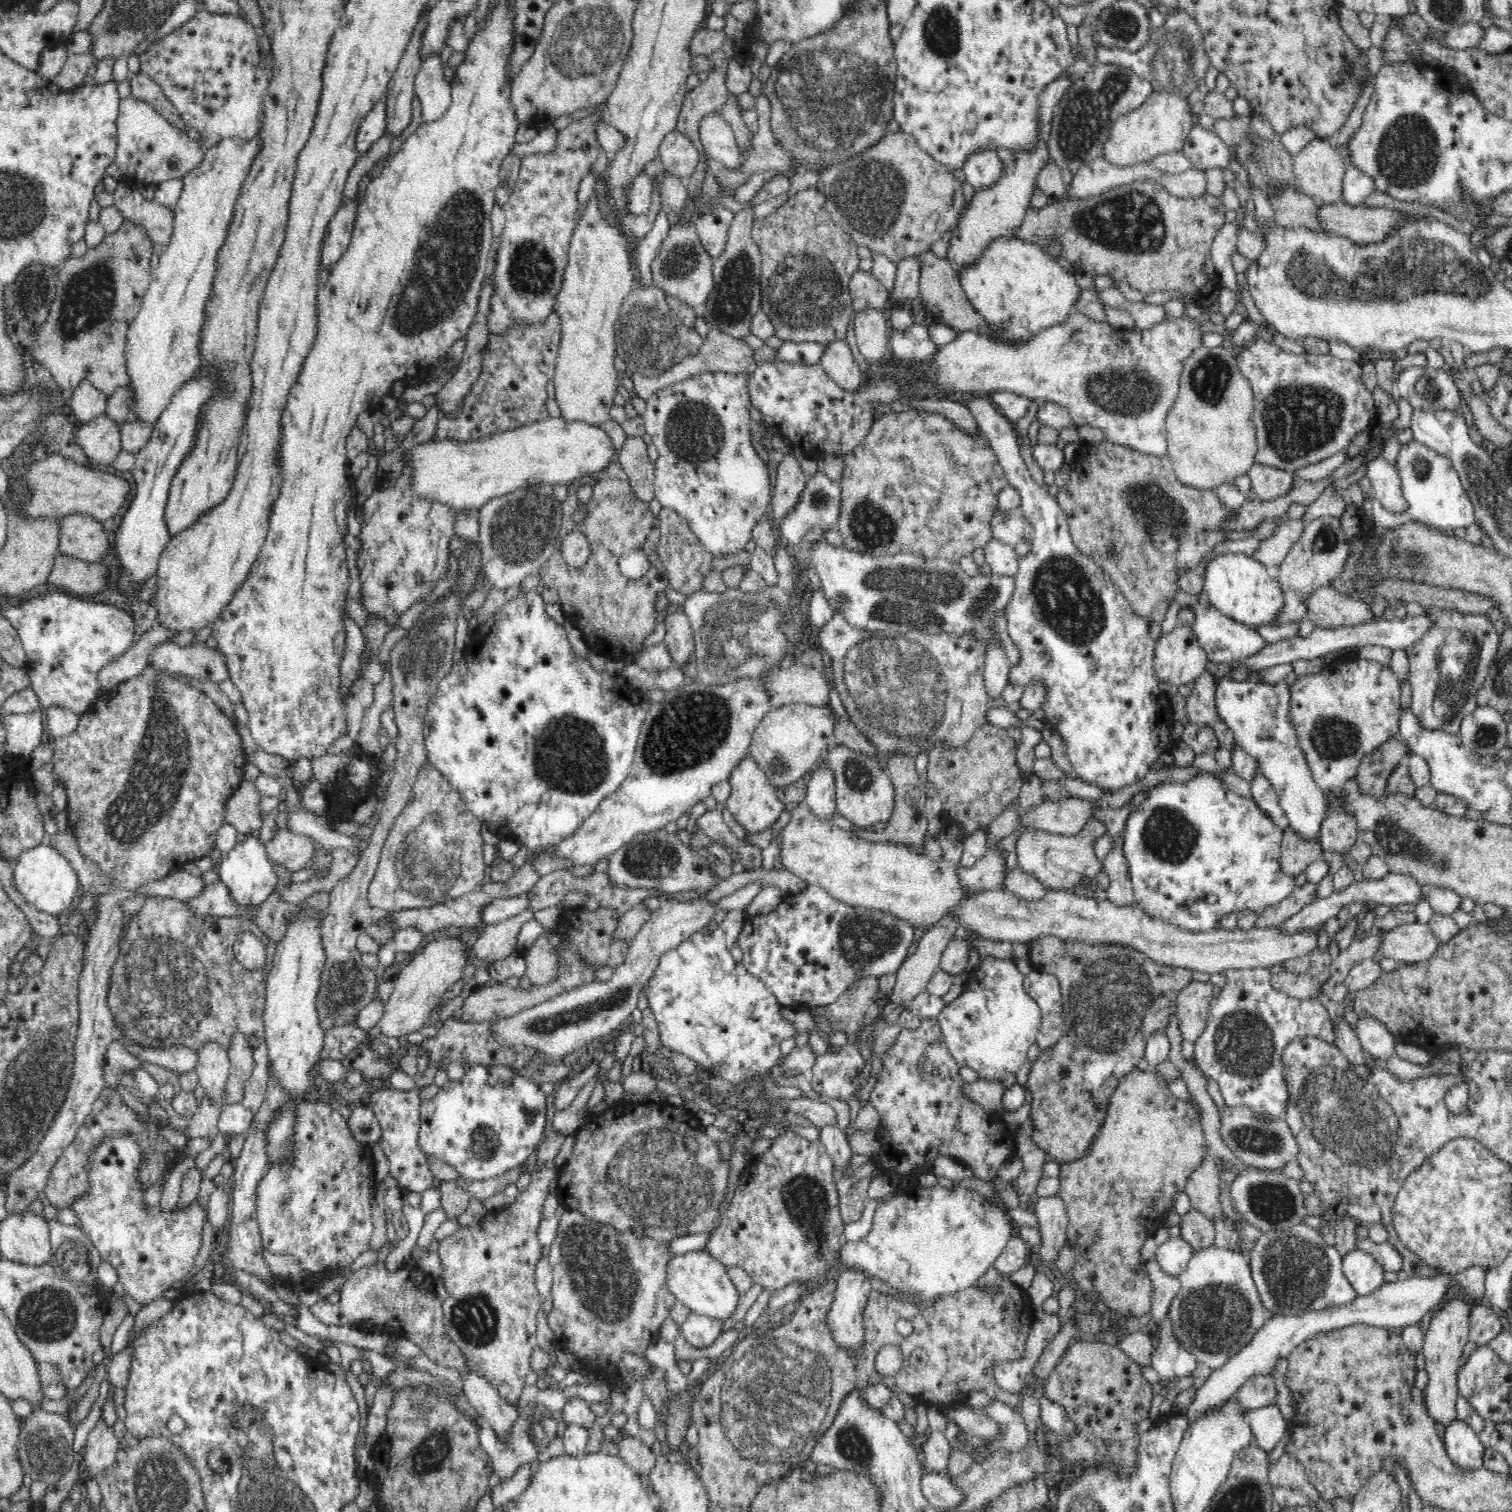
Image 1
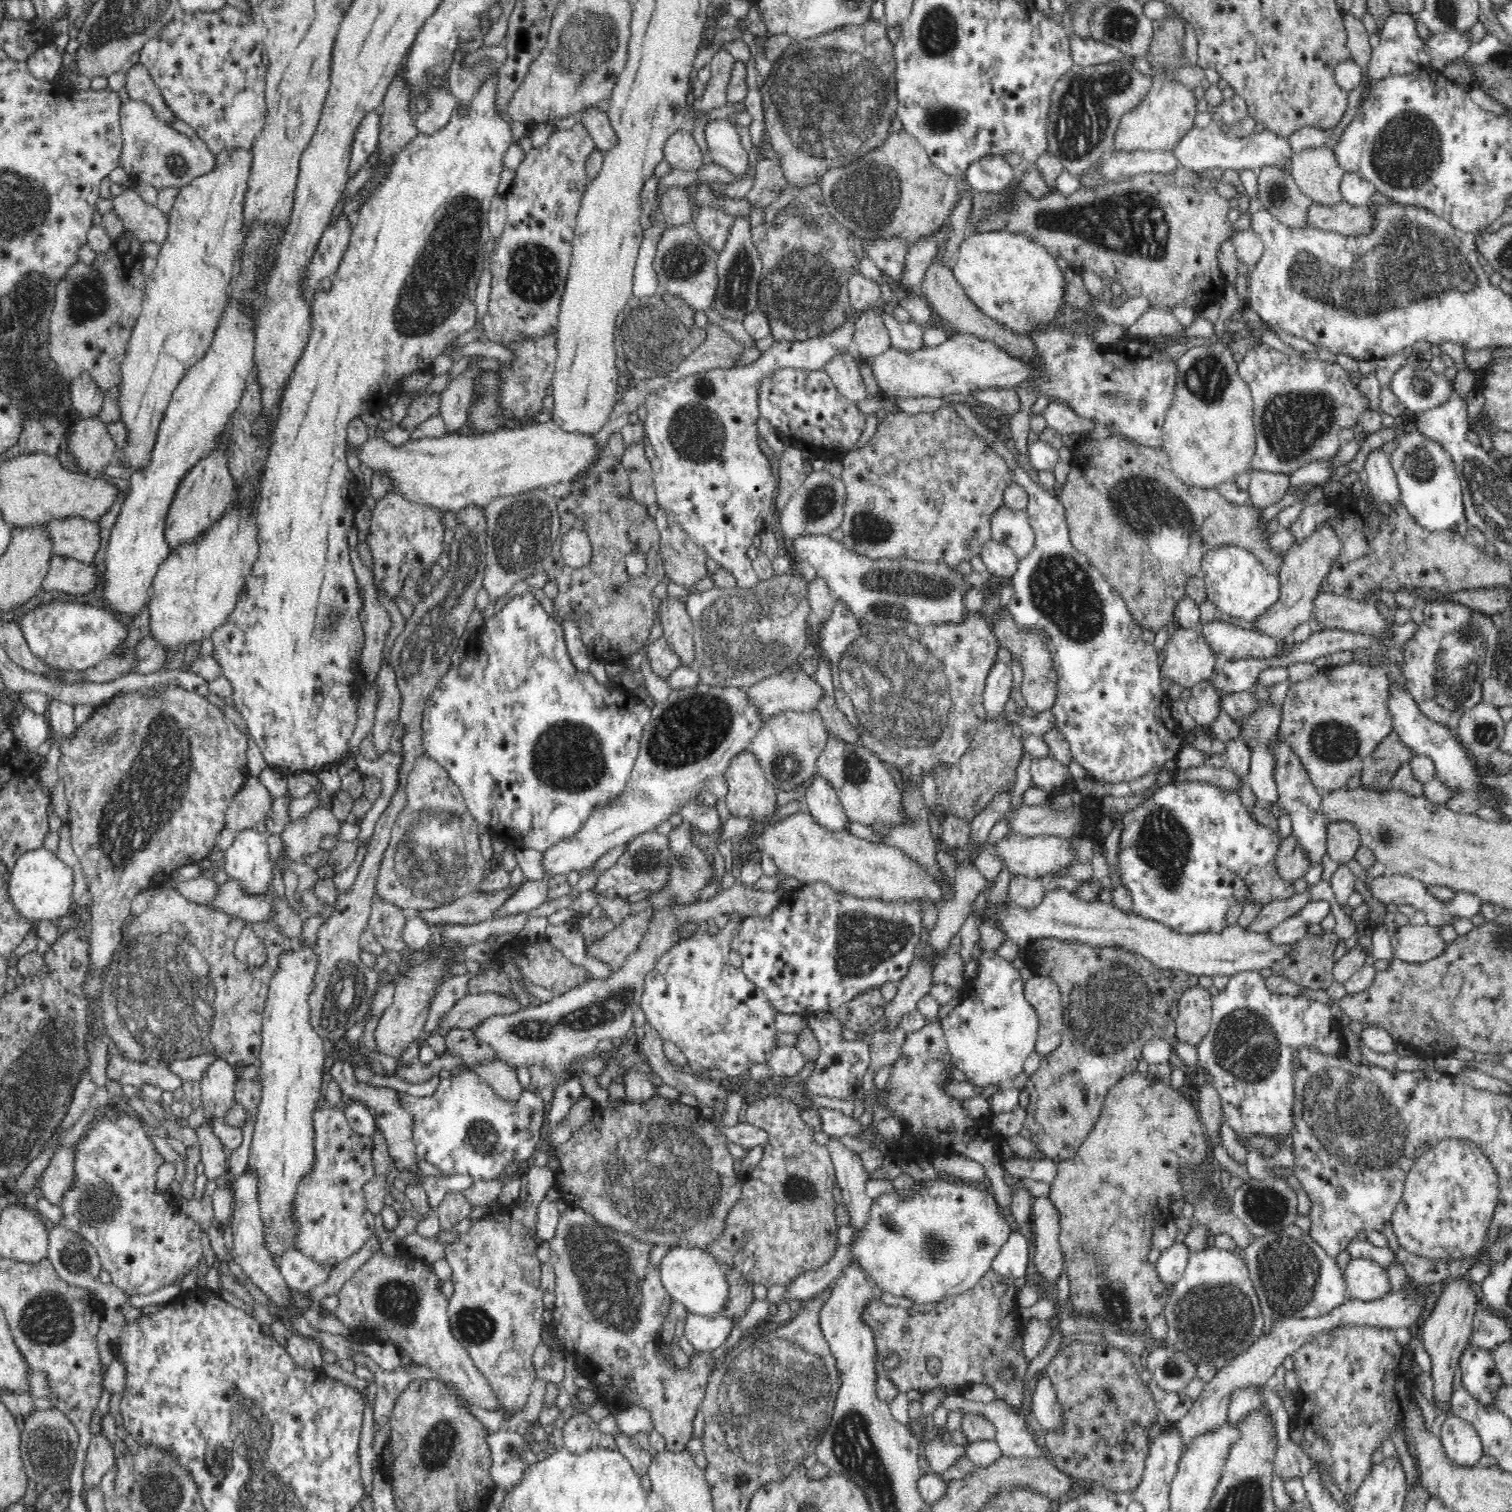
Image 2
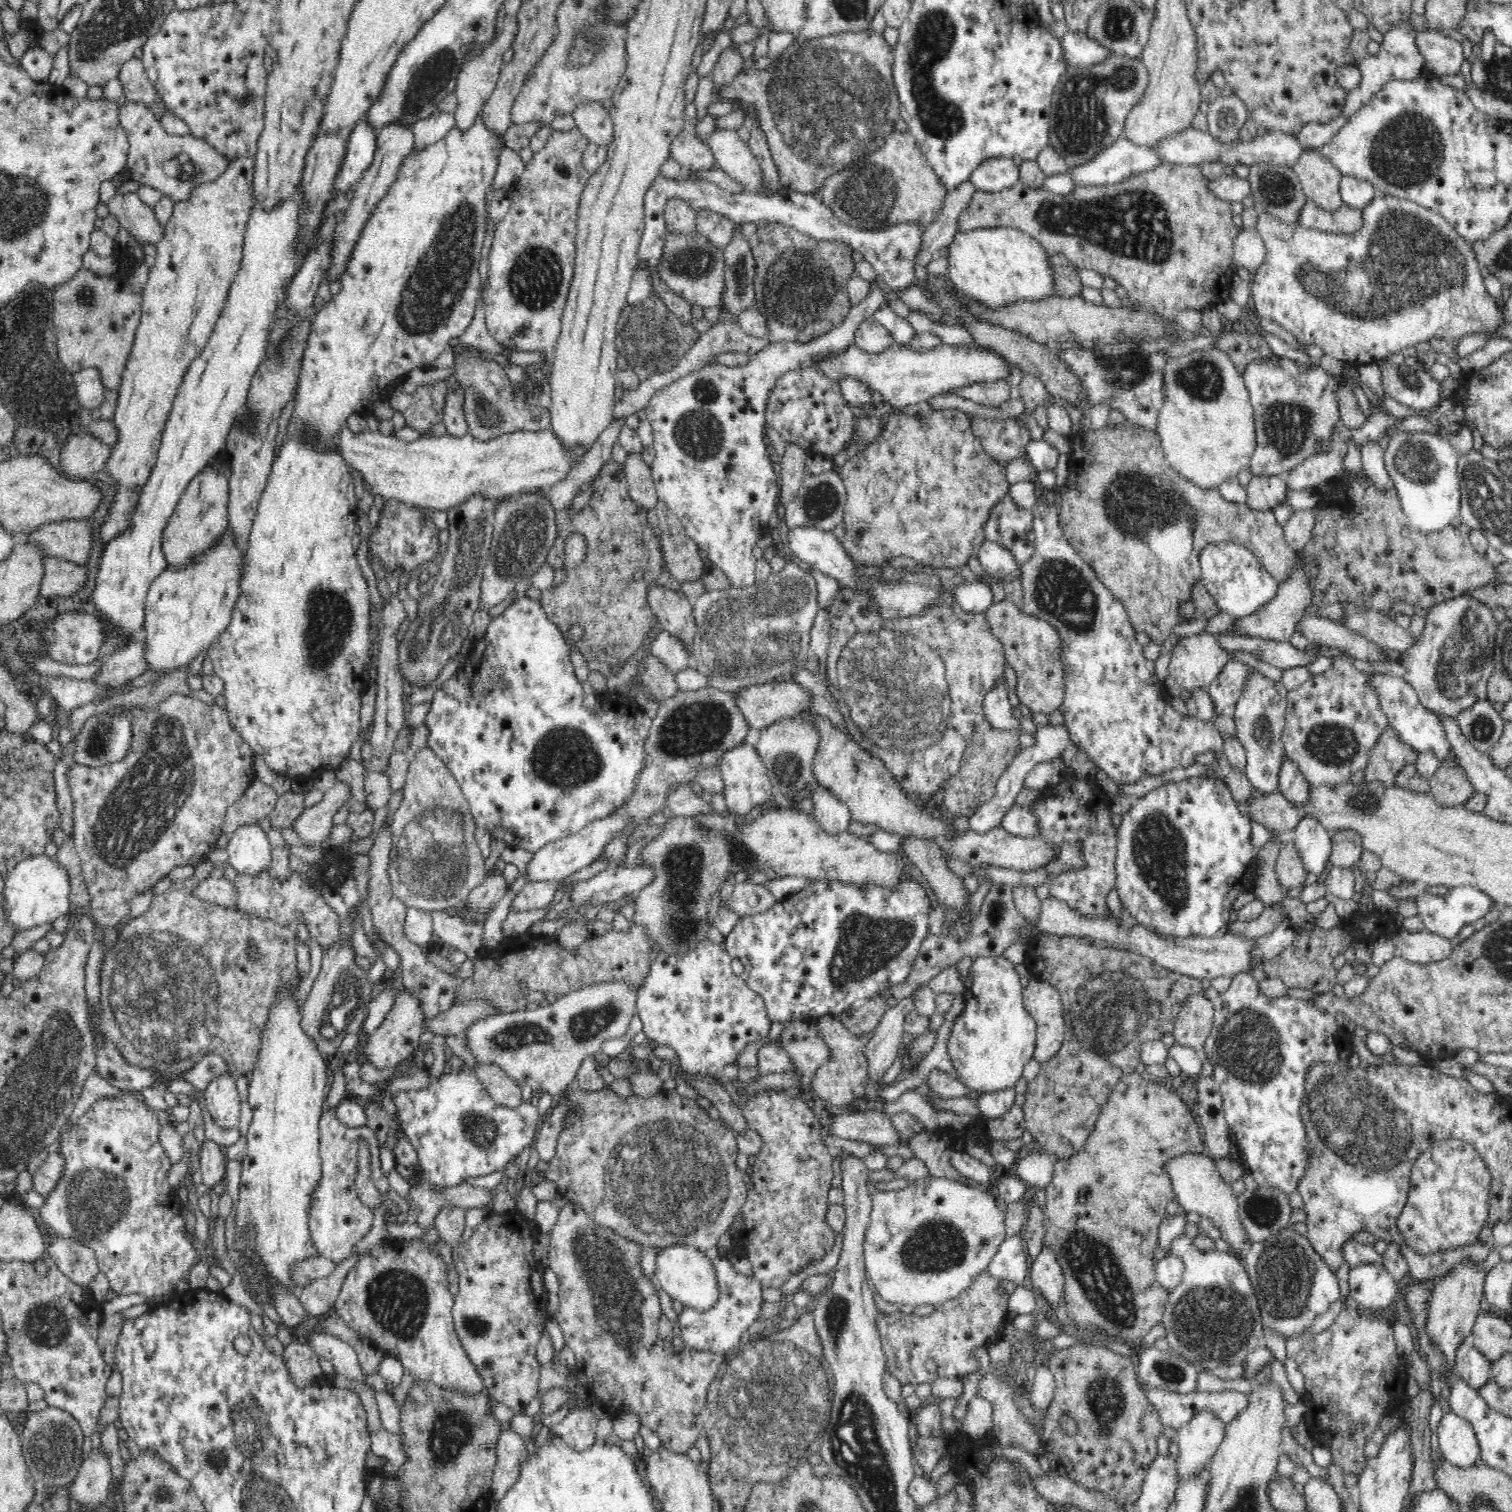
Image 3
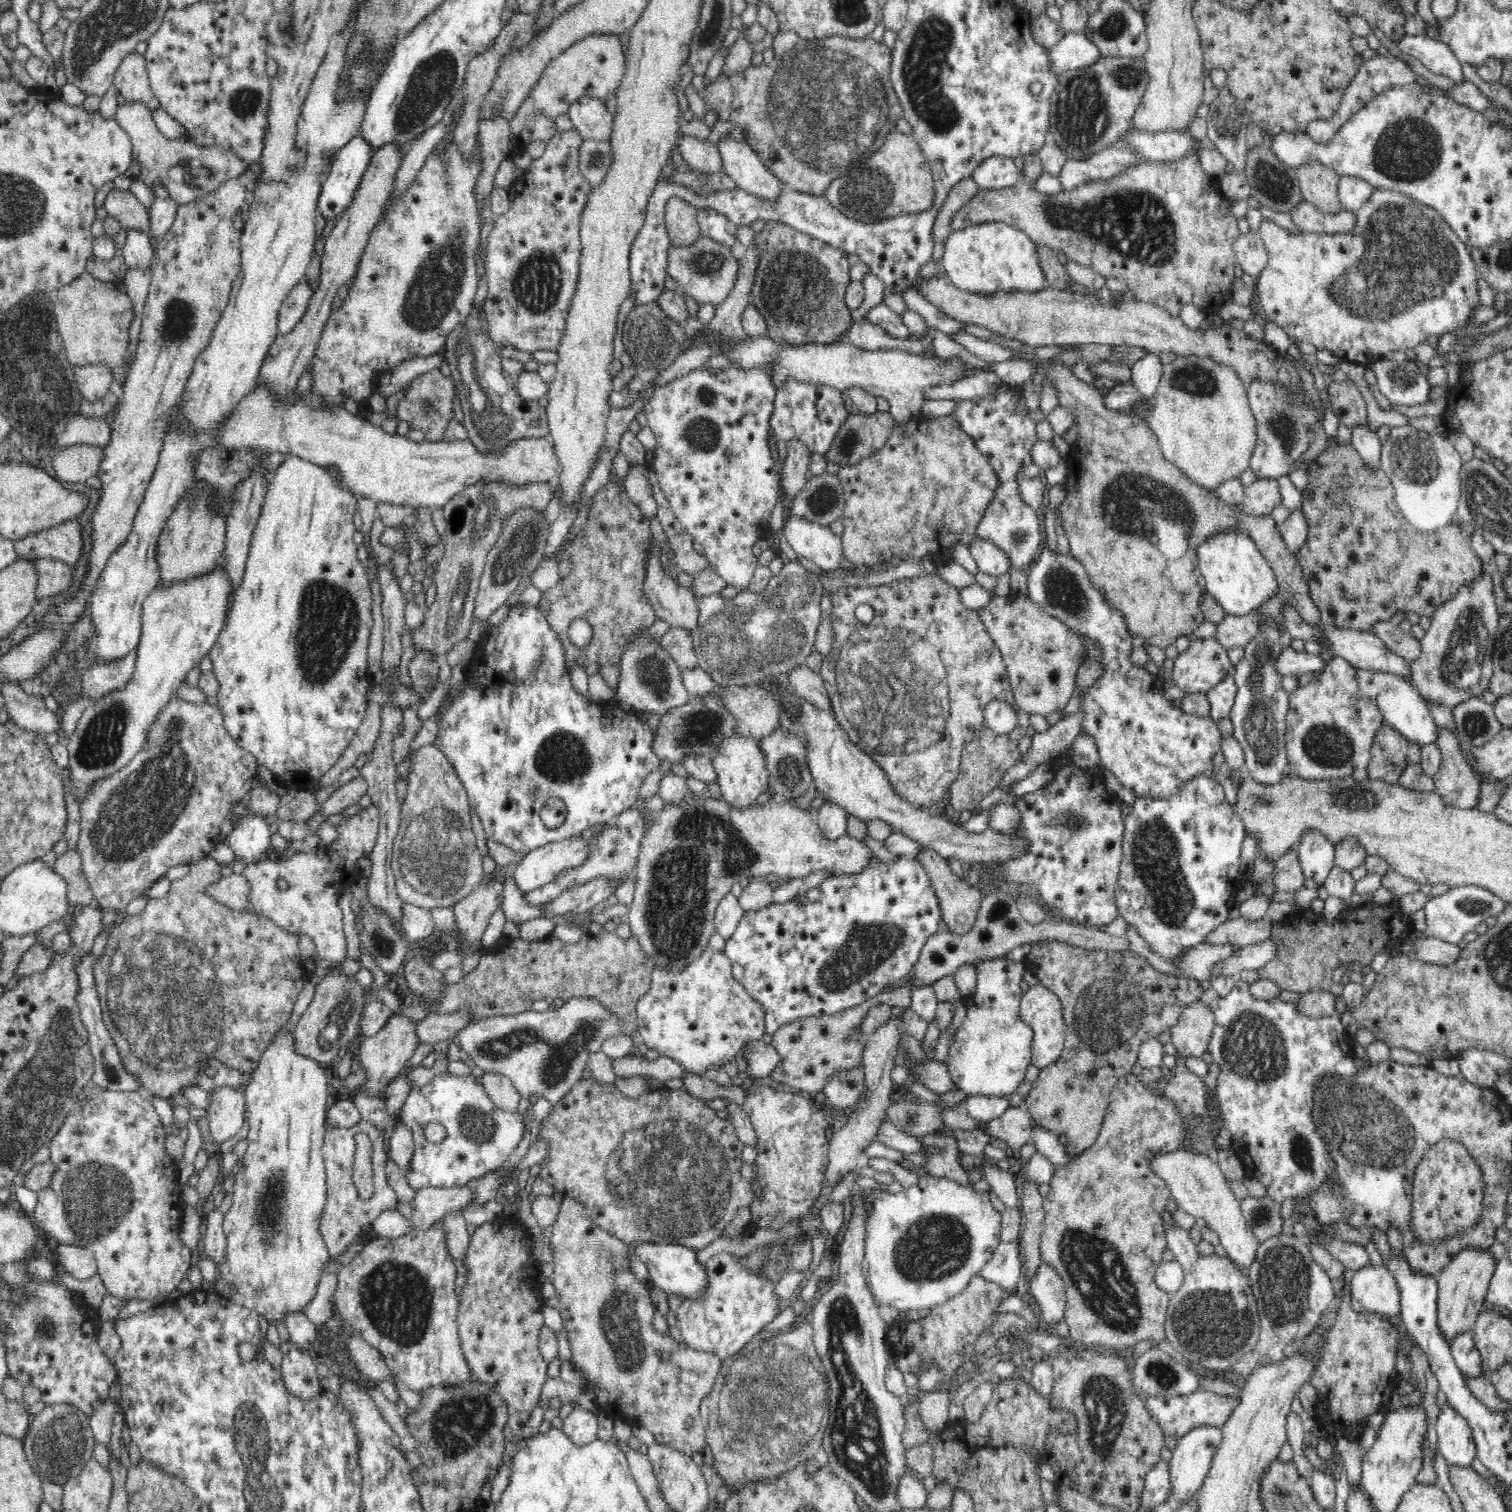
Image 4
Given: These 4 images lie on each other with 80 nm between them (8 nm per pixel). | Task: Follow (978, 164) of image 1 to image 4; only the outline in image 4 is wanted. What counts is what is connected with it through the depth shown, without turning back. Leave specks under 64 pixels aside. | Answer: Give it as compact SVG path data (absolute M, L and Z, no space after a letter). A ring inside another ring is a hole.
M988 157L973 170L974 182L980 189L1003 189L1014 186L1021 176L1013 158Z

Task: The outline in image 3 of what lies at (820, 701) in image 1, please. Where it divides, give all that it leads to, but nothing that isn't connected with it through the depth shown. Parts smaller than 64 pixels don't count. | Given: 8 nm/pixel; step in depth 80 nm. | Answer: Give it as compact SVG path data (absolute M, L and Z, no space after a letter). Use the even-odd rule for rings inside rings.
M784 677L765 683L756 683L745 687L744 690L737 690L736 705L738 705L740 713L743 714L744 721L748 724L748 730L754 737L762 729L774 724L777 720L809 710L810 697L808 697L808 690L804 690L802 685L792 681L791 677Z

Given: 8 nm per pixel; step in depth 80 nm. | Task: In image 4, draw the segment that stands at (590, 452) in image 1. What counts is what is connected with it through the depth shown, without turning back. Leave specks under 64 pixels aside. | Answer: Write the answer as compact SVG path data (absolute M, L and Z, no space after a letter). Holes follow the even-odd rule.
M257 382L252 391L234 408L230 417L222 422L218 430L218 446L223 450L264 451L267 456L278 452L284 455L297 455L301 459L321 467L334 467L339 472L343 487L347 488L357 500L368 499L378 503L392 505L410 505L413 508L440 508L450 502L455 494L462 493L468 486L481 481L500 481L512 485L544 482L551 483L560 475L560 465L556 458L550 437L539 439L525 438L510 443L501 453L486 451L480 453L470 439L461 441L416 443L411 438L398 433L386 433L382 427L371 423L365 410L357 414L350 413L345 407L326 409L321 398L312 390L296 393L297 384L284 396L277 396L269 384Z

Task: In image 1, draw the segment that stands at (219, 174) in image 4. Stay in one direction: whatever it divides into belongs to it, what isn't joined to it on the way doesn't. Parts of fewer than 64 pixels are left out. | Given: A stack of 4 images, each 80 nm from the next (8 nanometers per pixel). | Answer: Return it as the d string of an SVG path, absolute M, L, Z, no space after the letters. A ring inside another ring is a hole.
M132 96L119 100L118 121L118 164L132 166L136 172L136 180L156 184L170 179L183 178L203 161L204 152L196 140L191 140L186 132L175 128L168 119L164 119L159 111L150 103L135 99Z

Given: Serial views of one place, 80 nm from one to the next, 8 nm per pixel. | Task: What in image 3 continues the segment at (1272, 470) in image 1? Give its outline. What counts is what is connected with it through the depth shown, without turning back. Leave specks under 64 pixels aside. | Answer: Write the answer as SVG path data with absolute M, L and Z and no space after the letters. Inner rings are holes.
M1272 475L1253 476L1245 487L1245 503L1251 510L1270 512L1277 505L1285 502L1287 484L1285 477Z

